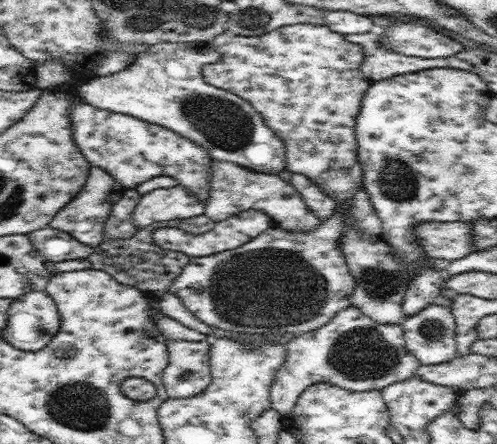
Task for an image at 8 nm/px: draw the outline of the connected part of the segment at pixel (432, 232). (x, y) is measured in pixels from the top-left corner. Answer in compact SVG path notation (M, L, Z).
M422 221L412 232L427 257L457 260L474 251L472 222Z

